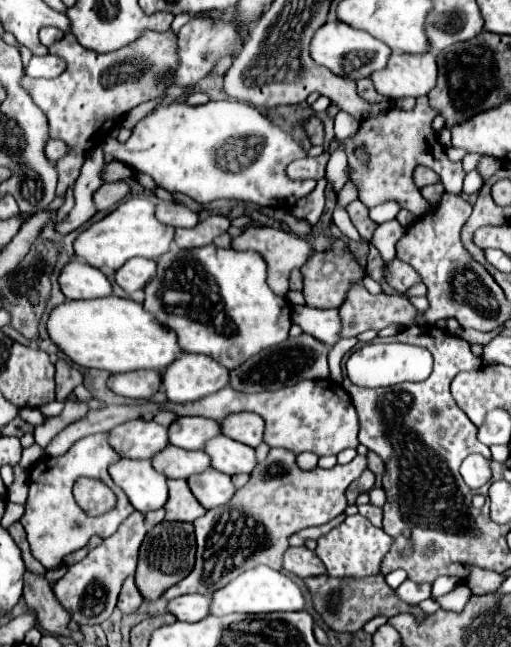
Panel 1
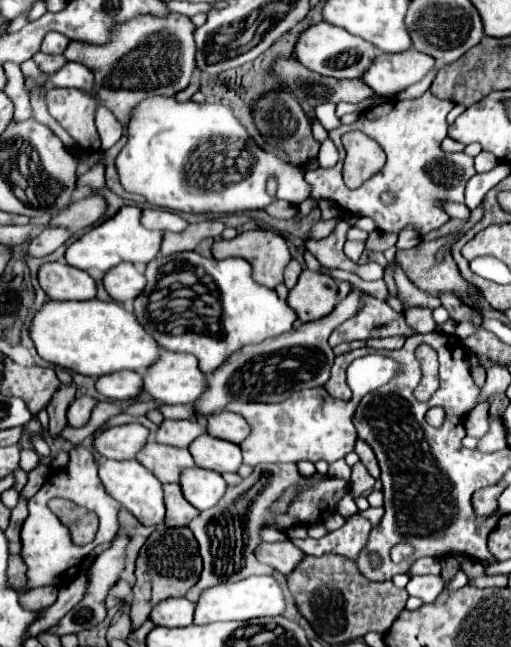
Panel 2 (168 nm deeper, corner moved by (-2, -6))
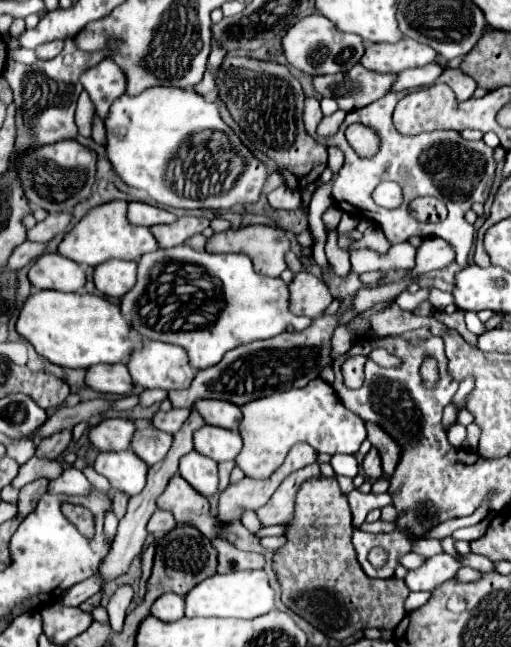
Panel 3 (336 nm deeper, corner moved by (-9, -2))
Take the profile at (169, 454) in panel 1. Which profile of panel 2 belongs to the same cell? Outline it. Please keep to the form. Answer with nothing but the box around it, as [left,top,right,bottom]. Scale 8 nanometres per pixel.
[137,441,195,483]

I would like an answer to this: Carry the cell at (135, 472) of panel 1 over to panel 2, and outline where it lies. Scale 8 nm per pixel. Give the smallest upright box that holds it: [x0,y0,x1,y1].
[99,459,165,525]

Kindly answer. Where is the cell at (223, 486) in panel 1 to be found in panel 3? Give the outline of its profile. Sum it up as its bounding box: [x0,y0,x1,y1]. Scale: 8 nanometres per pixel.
[180,451,218,497]

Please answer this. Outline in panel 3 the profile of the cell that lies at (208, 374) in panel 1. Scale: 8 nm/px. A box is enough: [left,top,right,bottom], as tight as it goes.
[126,341,196,389]

